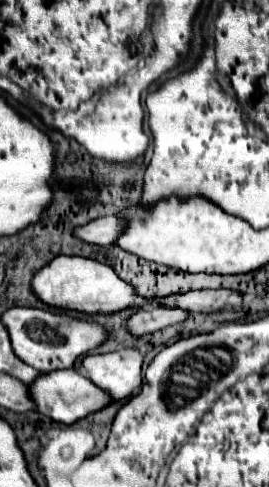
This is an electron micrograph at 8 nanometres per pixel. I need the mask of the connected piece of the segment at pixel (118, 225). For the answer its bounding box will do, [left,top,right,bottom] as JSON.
[76,215,128,245]

